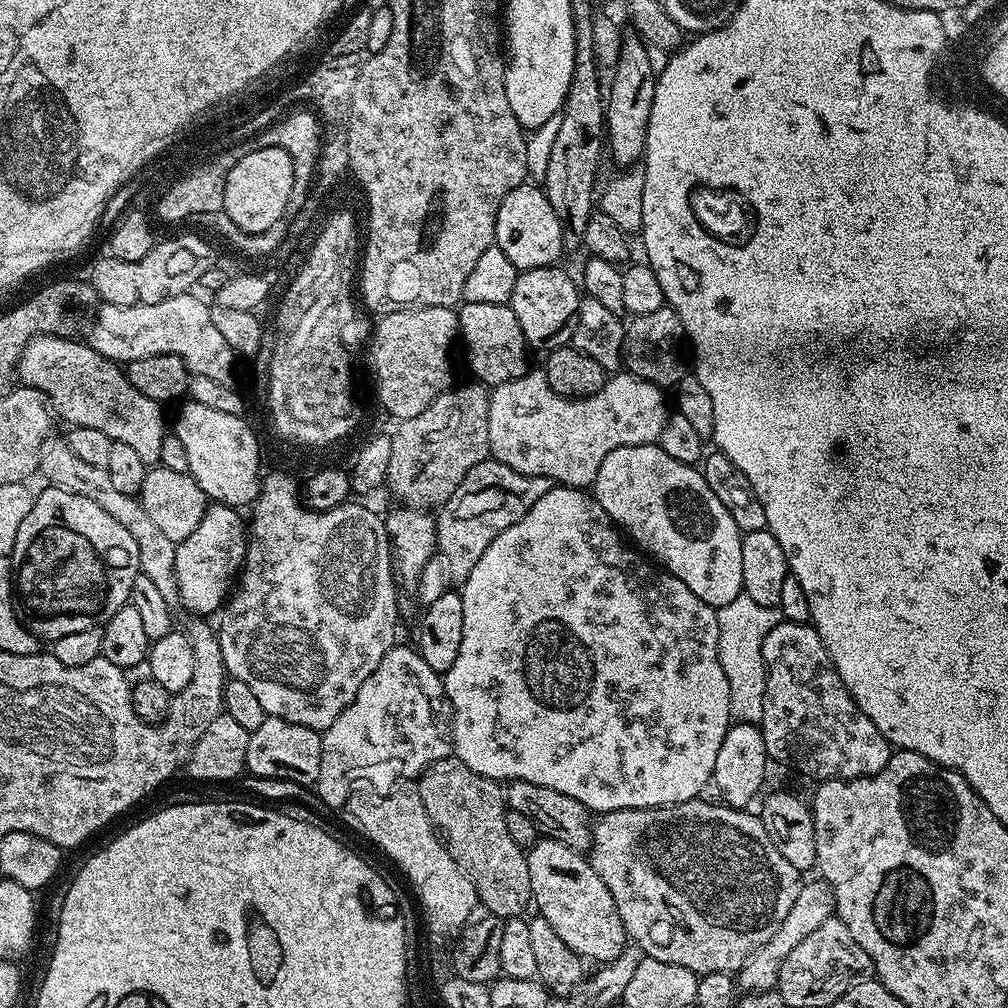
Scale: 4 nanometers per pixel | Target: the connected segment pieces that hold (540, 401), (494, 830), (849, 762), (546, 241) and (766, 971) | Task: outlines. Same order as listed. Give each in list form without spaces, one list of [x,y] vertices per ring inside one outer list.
[[[529,370],[510,382],[491,389],[488,398],[488,451],[491,459],[509,471],[522,476],[541,476],[565,488],[587,489],[596,479],[598,466],[610,450],[622,446],[654,444],[669,418],[670,408],[664,405],[665,389],[646,382],[627,370],[617,371],[604,381],[602,390],[583,400],[559,396],[544,379],[543,371]]]
[[[455,758],[436,760],[420,773],[418,791],[432,827],[464,875],[476,885],[478,900],[489,913],[520,918],[533,899],[525,849],[510,838],[506,826],[506,796],[501,785],[487,780]]]
[[[784,620],[774,626],[774,630],[770,630],[770,634],[766,634],[766,642],[762,642],[762,662],[766,670],[766,698],[764,699],[764,709],[762,710],[762,718],[759,722],[760,733],[764,736],[766,742],[766,750],[768,751],[769,761],[785,764],[788,768],[793,768],[796,772],[801,772],[804,776],[809,776],[812,782],[823,782],[825,780],[857,780],[863,776],[873,776],[888,765],[888,759],[894,755],[894,749],[888,743],[887,738],[877,730],[874,722],[870,722],[864,714],[860,712],[860,708],[852,700],[844,689],[844,684],[840,681],[840,675],[836,673],[836,668],[832,664],[832,660],[828,657],[828,651],[824,649],[824,643],[820,641],[820,635],[811,623],[795,624],[789,620]]]
[[[532,182],[519,184],[502,202],[496,211],[494,222],[494,244],[514,262],[517,270],[526,268],[547,268],[555,265],[560,256],[560,251],[566,248],[564,242],[564,225],[560,223],[558,214],[554,214],[554,206],[550,206],[548,195],[543,187],[536,188]]]
[[[822,878],[808,880],[796,892],[784,921],[775,925],[774,931],[769,935],[768,941],[750,959],[745,962],[738,973],[738,988],[744,994],[768,994],[776,987],[776,971],[780,969],[780,963],[806,938],[806,934],[813,933],[818,926],[827,922],[834,912],[832,903],[832,890]]]

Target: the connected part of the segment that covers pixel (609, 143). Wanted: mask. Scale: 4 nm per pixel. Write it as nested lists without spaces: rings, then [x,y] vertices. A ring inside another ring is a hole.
[[[629,35],[619,41],[616,66],[610,72],[612,89],[606,92],[606,146],[612,150],[618,163],[628,164],[624,166],[633,165],[630,163],[644,153],[644,139],[656,89],[656,76],[648,57],[650,49],[638,35]]]

